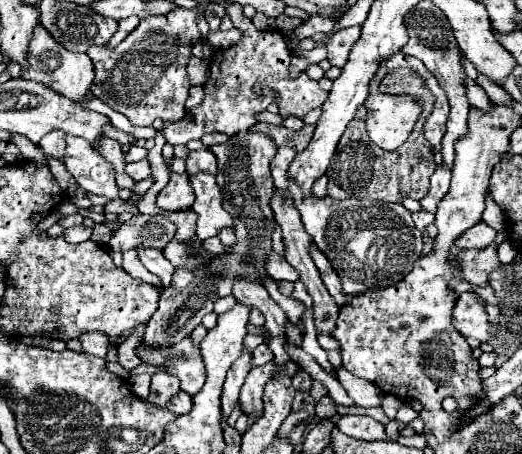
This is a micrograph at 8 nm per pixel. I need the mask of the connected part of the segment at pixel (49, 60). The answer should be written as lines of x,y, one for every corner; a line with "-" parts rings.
38,25
34,29
34,35
30,39
30,45
28,45
26,61
28,61
28,67
20,71
22,79
32,79
32,81
44,83
50,89
60,91
64,97
68,97
72,101
84,101
86,99
86,93
88,93
92,79
94,79
92,59
88,59
86,53
66,51
58,41
54,41
54,37
42,25

